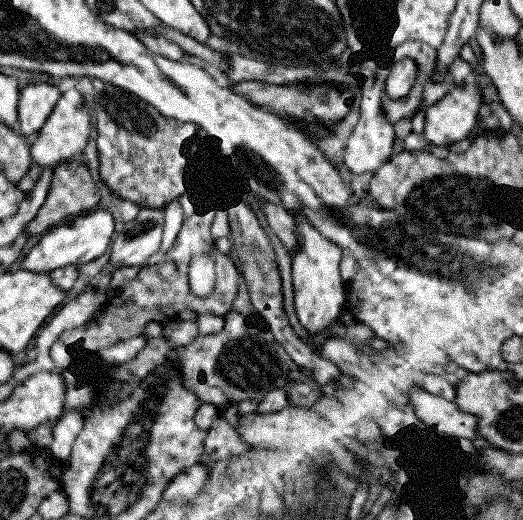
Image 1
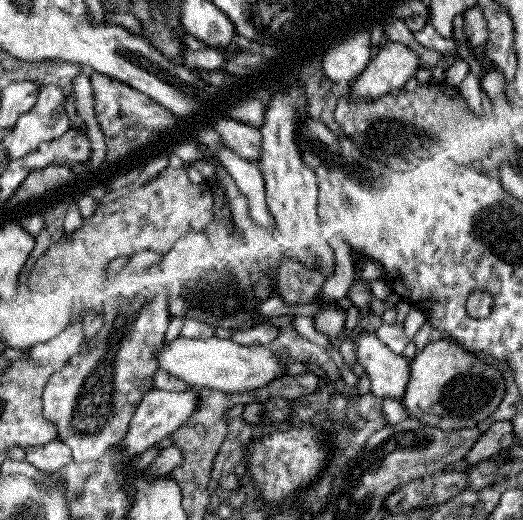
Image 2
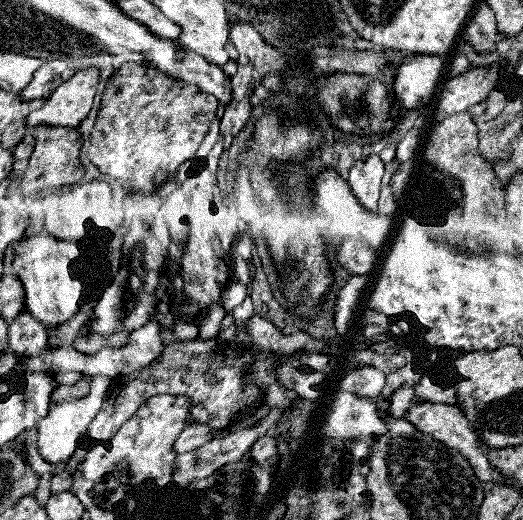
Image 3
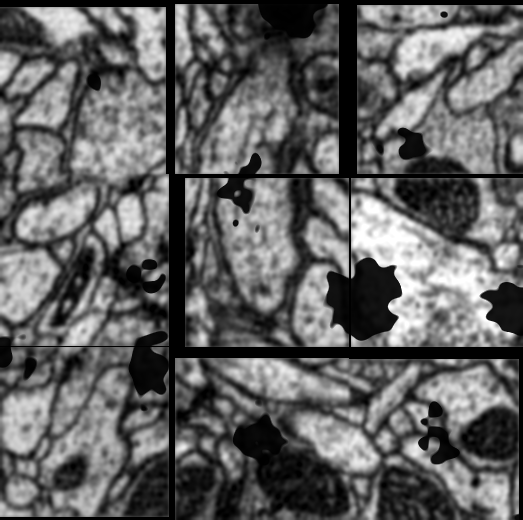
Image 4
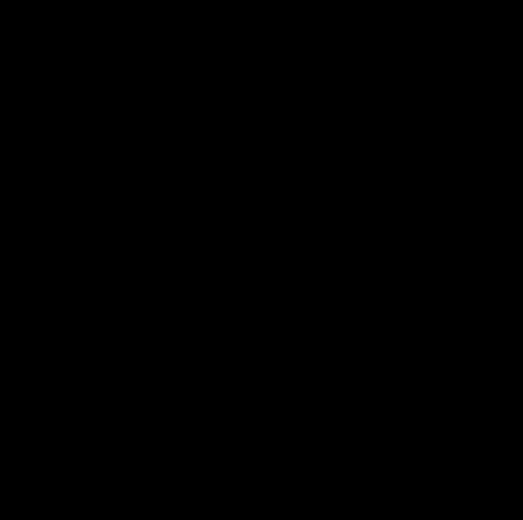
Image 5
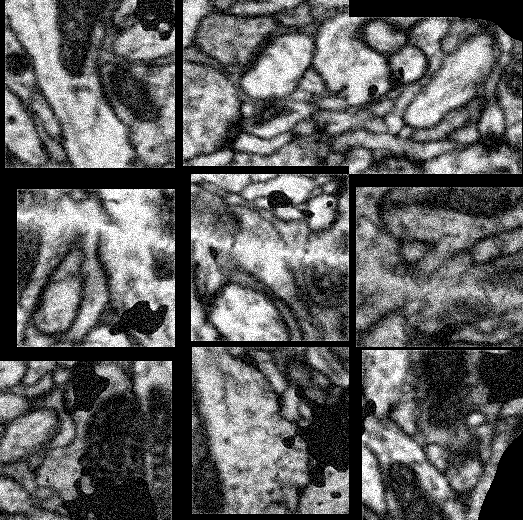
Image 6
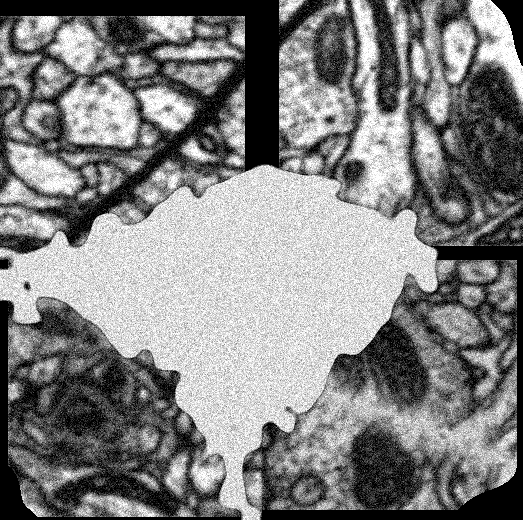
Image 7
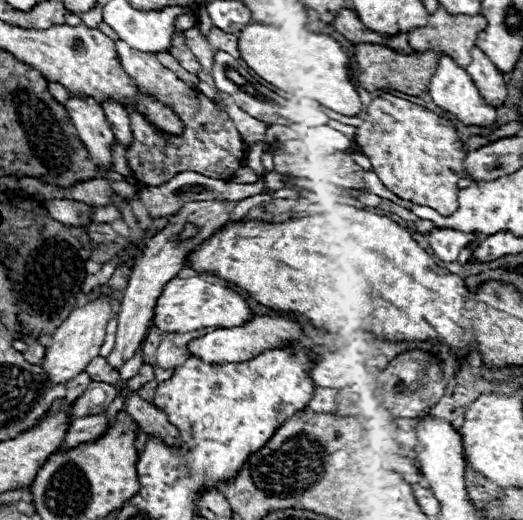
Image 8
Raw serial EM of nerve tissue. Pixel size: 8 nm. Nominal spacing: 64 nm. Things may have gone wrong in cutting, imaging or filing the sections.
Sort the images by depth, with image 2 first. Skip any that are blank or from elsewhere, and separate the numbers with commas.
2, 7, 1, 6, 3, 4, 8

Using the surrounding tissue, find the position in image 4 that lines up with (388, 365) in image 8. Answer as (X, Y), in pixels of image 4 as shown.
(330, 116)

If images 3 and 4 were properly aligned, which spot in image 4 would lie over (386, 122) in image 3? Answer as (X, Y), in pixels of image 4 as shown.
(372, 96)

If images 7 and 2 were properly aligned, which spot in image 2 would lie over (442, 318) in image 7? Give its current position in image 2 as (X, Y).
(393, 69)

